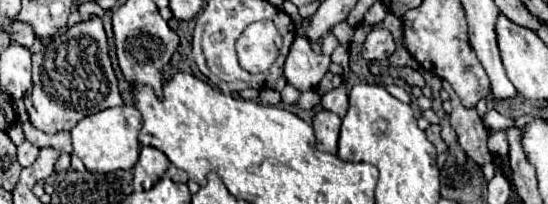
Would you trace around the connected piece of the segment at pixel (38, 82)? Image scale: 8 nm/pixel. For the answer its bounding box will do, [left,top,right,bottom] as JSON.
[24,17,124,133]

